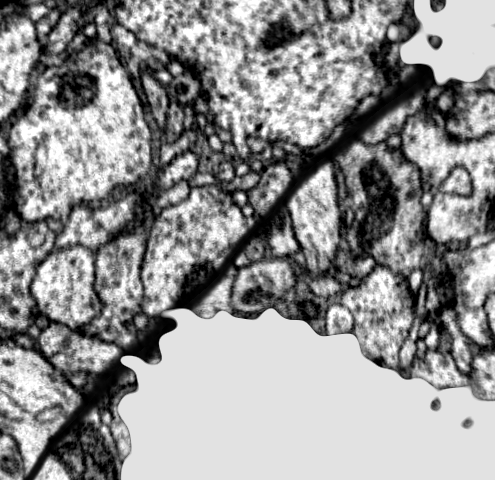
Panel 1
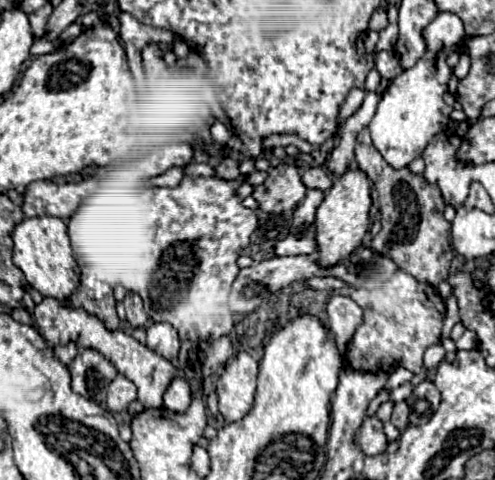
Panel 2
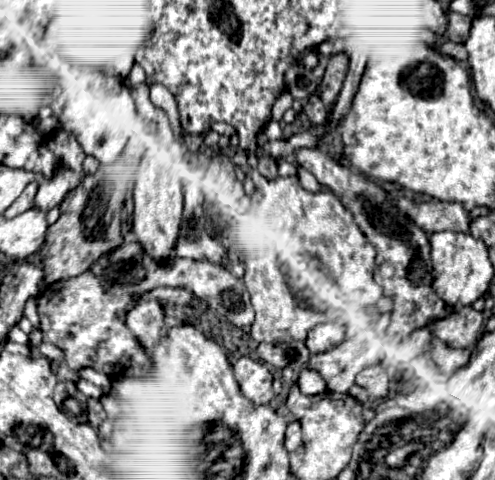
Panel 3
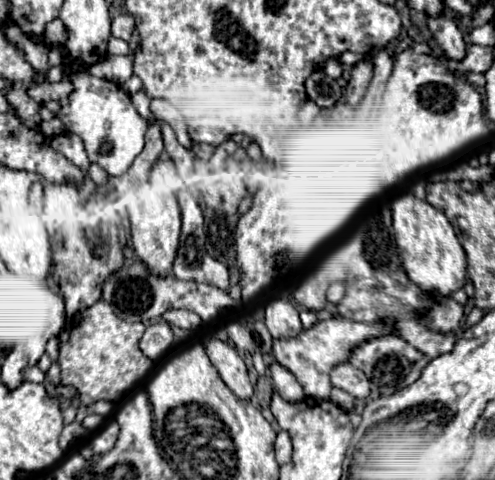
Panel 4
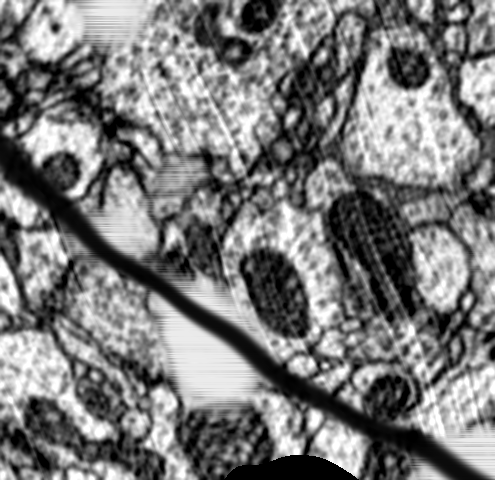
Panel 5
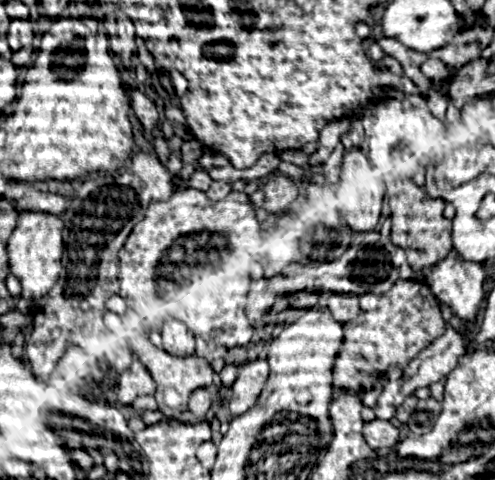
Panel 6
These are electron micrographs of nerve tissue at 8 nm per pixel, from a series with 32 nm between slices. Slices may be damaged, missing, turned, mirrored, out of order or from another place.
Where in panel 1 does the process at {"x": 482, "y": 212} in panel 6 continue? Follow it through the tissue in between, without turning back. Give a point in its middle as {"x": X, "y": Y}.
{"x": 460, "y": 182}

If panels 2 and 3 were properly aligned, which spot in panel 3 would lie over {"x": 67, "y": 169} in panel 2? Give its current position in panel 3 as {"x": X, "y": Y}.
{"x": 416, "y": 187}

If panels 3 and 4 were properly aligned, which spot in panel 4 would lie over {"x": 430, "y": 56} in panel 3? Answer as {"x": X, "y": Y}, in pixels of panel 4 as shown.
{"x": 449, "y": 81}

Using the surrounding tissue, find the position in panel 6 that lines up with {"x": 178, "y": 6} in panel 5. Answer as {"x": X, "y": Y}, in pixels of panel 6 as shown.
{"x": 278, "y": 2}

